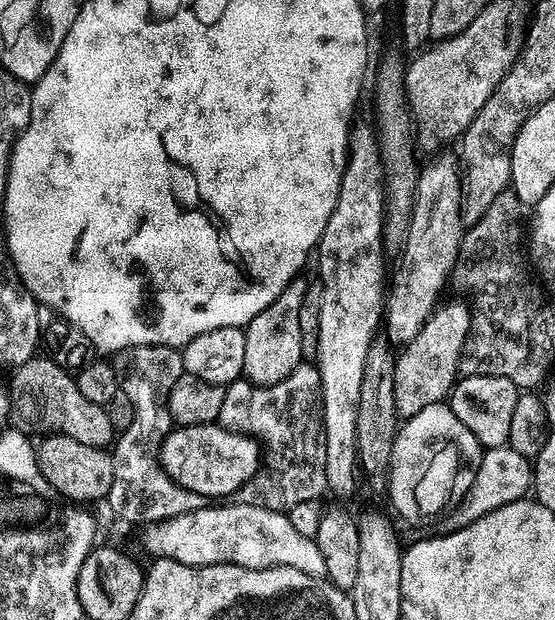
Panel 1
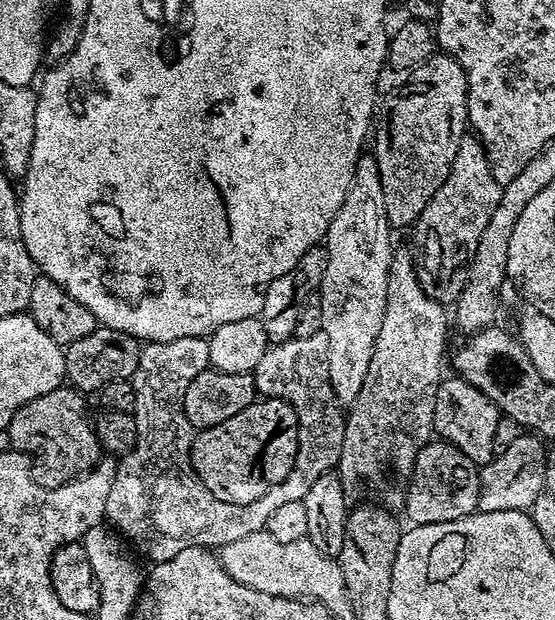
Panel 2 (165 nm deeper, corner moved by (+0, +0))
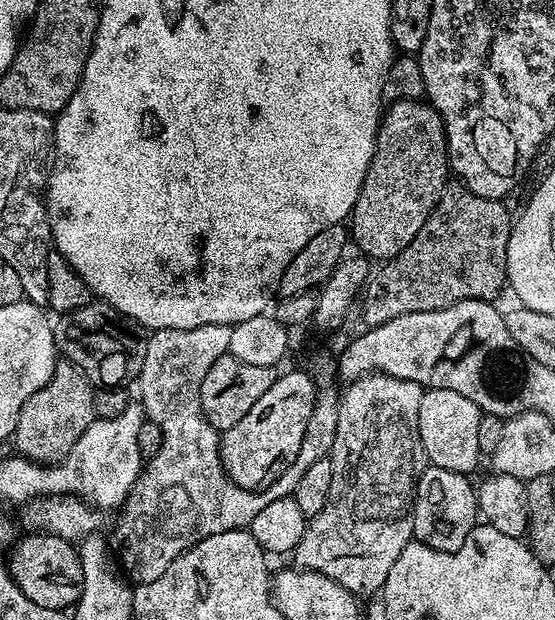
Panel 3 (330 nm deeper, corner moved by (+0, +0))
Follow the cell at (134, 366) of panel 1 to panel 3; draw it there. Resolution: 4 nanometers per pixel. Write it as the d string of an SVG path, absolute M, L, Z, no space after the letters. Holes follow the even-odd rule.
M207 324L190 330L155 329L146 339L146 358L138 377L139 403L147 419L158 424L161 448L146 460L140 469L136 487L122 505L121 524L116 532L124 539L120 548L123 571L137 585L154 582L174 558L192 548L210 534L222 534L235 528L244 530L274 498L291 496L296 491L302 474L314 463L331 453L338 430L338 410L332 408L332 392L324 392L324 404L314 408L302 450L298 458L269 488L251 492L238 486L224 473L220 462L218 430L204 416L200 391L202 378L218 358L229 355L231 327L227 324Z

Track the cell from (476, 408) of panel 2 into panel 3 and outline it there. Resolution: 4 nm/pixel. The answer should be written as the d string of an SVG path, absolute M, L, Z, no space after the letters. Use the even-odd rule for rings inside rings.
M449 388L425 390L422 394L422 402L418 402L418 434L420 435L418 444L423 455L424 452L428 455L427 463L433 468L472 474L472 471L479 466L480 459L482 459L482 453L478 446L478 422L481 415L480 407L474 402L470 402L470 398L458 394L458 390L450 390Z

